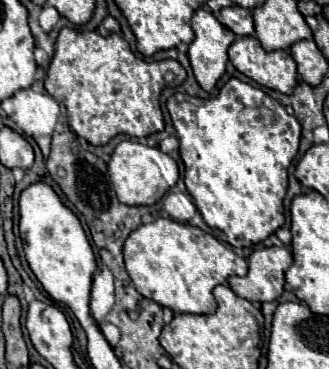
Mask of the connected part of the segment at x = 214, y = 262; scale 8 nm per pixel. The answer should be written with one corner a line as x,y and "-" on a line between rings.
156,218
152,224
142,224
140,228
136,228
124,242
124,260
128,276
132,278
136,290
144,298
150,298
156,304
170,308
174,314
214,314
216,304
212,290
218,284
226,284
228,276
244,276
248,272
246,258
238,256
234,250
218,242
212,234
202,232
200,228
186,222
176,222
172,218

